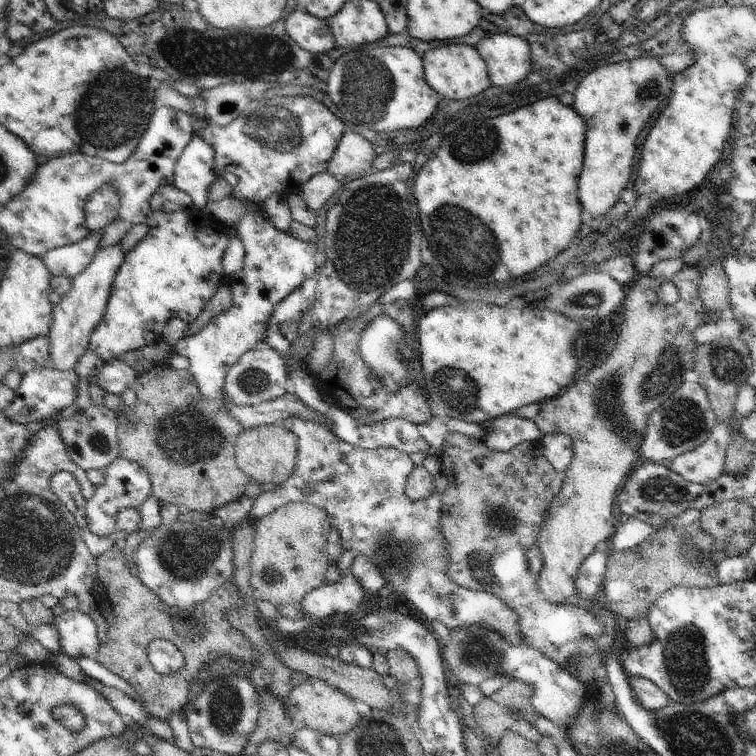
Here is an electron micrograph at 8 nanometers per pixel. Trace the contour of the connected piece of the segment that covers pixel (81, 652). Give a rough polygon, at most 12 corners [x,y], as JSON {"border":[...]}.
{"border":[[76,608],[54,622],[62,653],[95,658],[100,645],[96,623]]}

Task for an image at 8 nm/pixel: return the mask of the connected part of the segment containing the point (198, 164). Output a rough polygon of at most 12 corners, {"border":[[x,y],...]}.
{"border":[[194,135],[174,167],[173,185],[204,211],[218,177],[214,147]]}

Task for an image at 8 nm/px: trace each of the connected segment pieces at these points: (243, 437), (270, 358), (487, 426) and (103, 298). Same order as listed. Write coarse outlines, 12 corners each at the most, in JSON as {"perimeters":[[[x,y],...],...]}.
{"perimeters":[[[279,424],[245,429],[236,466],[280,486],[297,463],[298,440]],[[247,350],[223,390],[240,405],[290,391],[279,350]],[[515,411],[478,424],[479,439],[507,451],[542,437]],[[98,248],[53,305],[47,368],[71,371],[125,260]]]}

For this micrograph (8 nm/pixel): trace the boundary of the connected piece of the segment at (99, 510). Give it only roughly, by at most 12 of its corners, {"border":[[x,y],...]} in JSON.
{"border":[[115,456],[85,506],[85,525],[106,536],[115,516],[151,495],[148,471]]}

